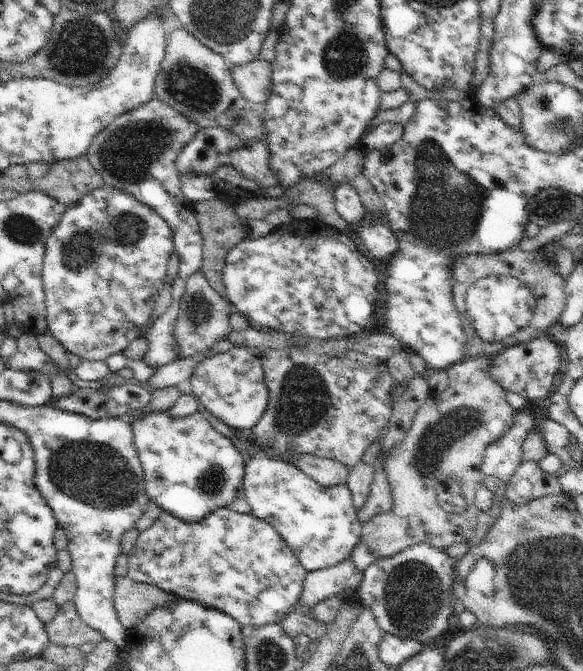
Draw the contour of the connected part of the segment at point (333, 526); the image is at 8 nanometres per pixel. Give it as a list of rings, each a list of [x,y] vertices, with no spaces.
[[[253,455],[245,465],[245,477],[242,483],[242,493],[251,506],[251,513],[268,522],[288,544],[288,548],[294,552],[298,562],[307,571],[322,568],[330,568],[334,564],[340,564],[346,560],[353,551],[353,547],[361,540],[361,528],[358,520],[357,509],[354,508],[352,492],[347,484],[322,488],[316,480],[310,478],[305,472],[291,463],[272,460],[266,456]]]

